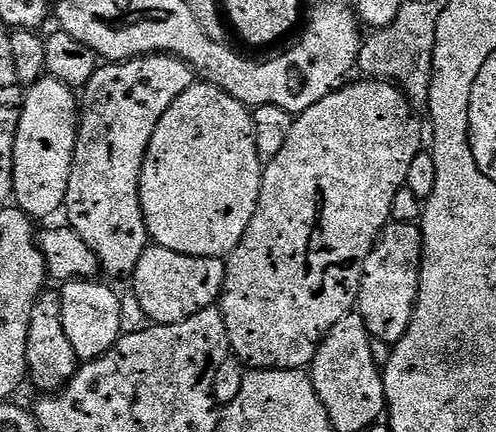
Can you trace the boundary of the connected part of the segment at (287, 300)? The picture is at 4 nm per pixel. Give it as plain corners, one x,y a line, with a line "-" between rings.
360,80
346,83
336,93
327,95
327,99
319,99
315,107
303,111
294,120
291,135
287,135
287,143
283,143
283,151
279,151
279,155
275,155
275,159
271,159
264,166
255,215
251,215
251,223
239,247
235,247
235,251
229,254
225,261
225,287
221,290
219,308
227,323
232,356
238,357
249,369
305,369
312,366
315,355
331,327
335,327
335,323
339,323
343,315
356,310
365,260
369,258
369,252
372,251
381,232
390,224
392,203
395,202
396,193
406,188
405,180
411,163
423,152
421,121
413,114
414,102
410,101
392,81

